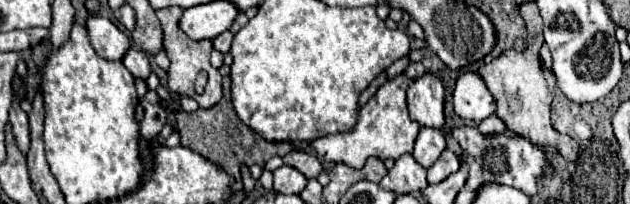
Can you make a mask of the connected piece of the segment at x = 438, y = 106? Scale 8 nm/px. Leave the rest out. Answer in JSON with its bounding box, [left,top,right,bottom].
[406,73,444,129]

